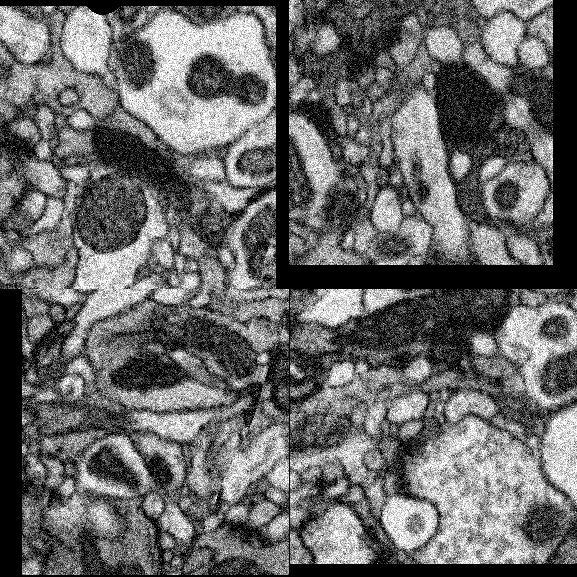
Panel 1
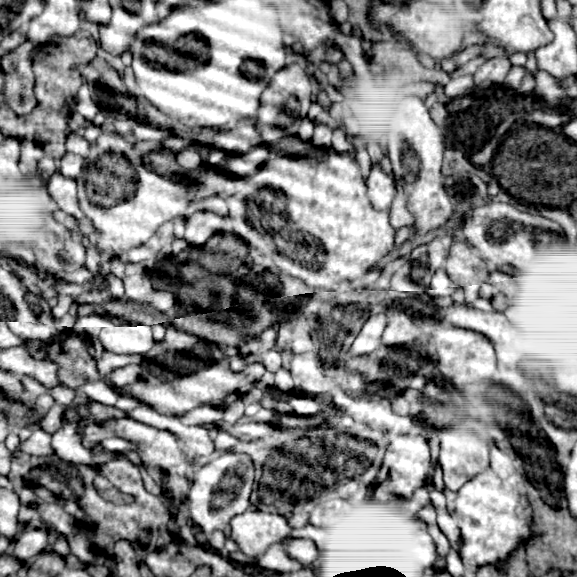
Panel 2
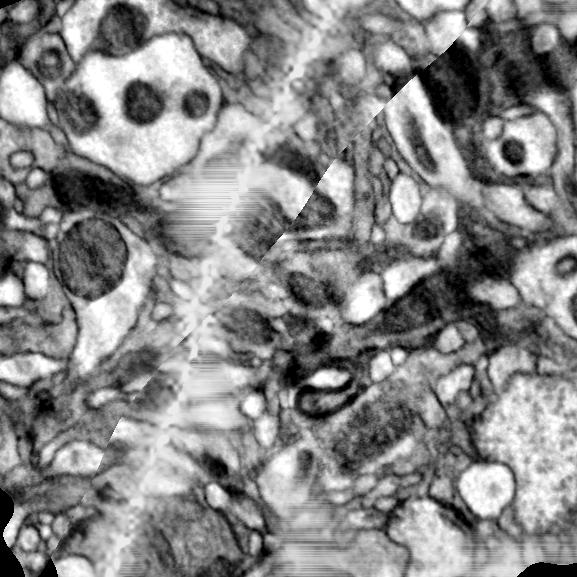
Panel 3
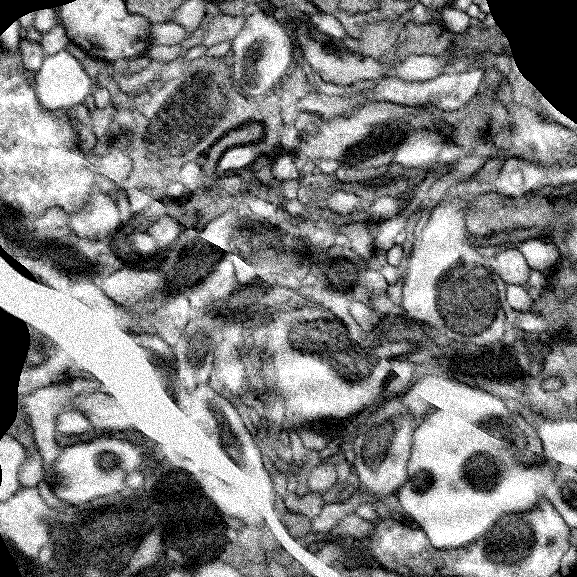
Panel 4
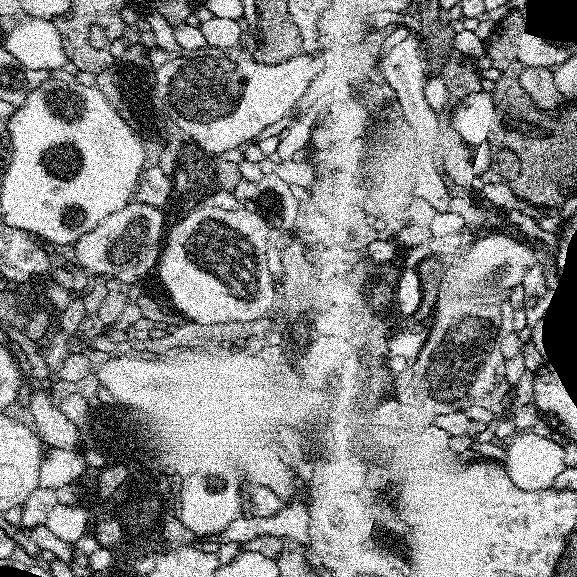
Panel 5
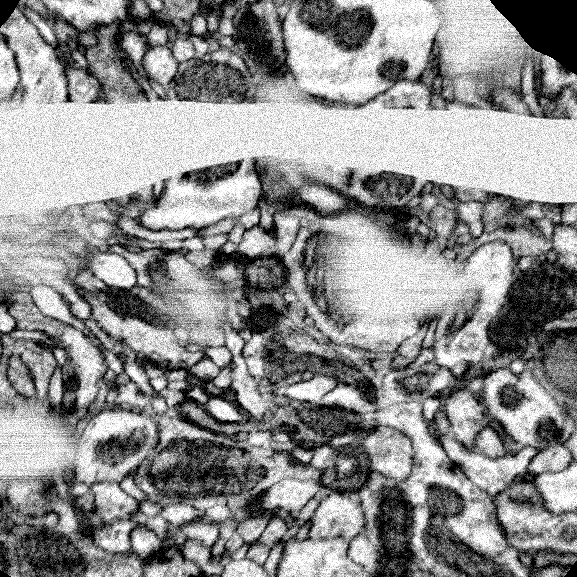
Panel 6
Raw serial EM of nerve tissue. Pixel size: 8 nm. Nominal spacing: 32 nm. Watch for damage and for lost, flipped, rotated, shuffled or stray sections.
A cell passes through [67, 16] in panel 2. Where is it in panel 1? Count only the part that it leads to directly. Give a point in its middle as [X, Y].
[27, 38]

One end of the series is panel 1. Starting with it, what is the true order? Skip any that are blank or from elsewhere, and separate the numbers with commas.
1, 3, 5, 4, 6, 2

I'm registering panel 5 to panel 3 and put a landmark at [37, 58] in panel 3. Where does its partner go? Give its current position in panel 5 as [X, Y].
[1, 69]

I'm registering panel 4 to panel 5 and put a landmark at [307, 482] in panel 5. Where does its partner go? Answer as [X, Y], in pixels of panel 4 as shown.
[74, 378]

